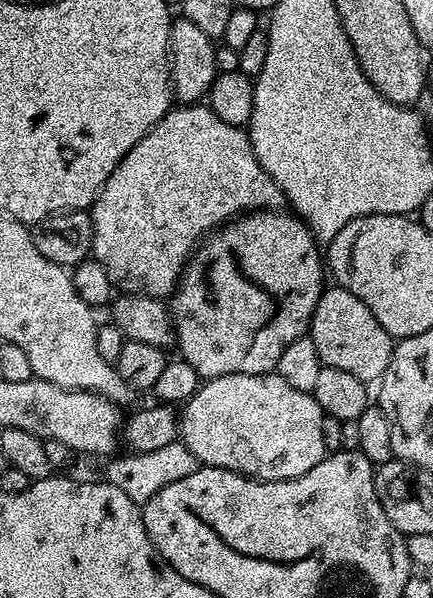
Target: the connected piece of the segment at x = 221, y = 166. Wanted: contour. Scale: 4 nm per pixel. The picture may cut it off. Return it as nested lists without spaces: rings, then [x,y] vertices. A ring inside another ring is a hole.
[[[195,102],[185,106],[174,106],[164,118],[160,118],[160,122],[156,122],[152,131],[144,134],[144,138],[140,138],[140,142],[136,142],[136,146],[132,146],[132,150],[128,150],[126,157],[118,163],[116,170],[112,170],[112,174],[98,191],[98,199],[94,201],[90,212],[92,234],[94,235],[92,256],[93,259],[100,261],[104,270],[108,270],[108,278],[114,283],[115,289],[119,293],[128,296],[166,298],[179,287],[182,269],[185,268],[186,261],[190,259],[203,237],[213,232],[215,228],[220,228],[223,224],[247,212],[278,210],[283,207],[283,204],[284,197],[280,186],[276,186],[276,182],[272,182],[272,178],[266,173],[264,166],[260,166],[250,145],[249,135],[243,129],[228,126],[228,122],[220,122],[220,118],[216,118],[216,114],[205,103]]]

